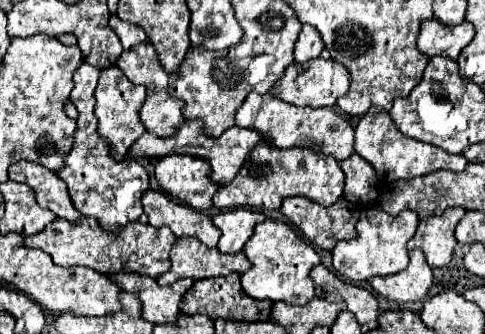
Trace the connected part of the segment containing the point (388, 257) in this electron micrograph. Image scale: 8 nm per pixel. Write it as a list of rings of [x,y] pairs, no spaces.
[[[363,209],[357,223],[357,237],[353,241],[339,241],[333,249],[333,267],[347,281],[367,281],[375,275],[393,275],[407,267],[407,241],[415,235],[419,217],[413,211],[403,211],[399,215],[387,215],[381,209]]]

